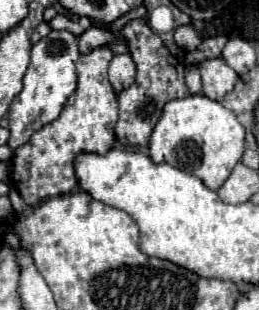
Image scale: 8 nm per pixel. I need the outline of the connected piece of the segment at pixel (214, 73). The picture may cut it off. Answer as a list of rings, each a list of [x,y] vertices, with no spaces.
[[[207,59],[199,65],[203,79],[203,95],[209,99],[221,101],[225,93],[229,93],[237,81],[237,73],[221,59]]]

